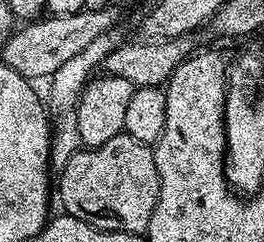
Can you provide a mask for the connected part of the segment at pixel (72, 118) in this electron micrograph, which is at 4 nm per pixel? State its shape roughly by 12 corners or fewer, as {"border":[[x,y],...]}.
{"border":[[117,21],[48,80],[49,167],[81,149],[77,101],[95,66],[127,41]]}

